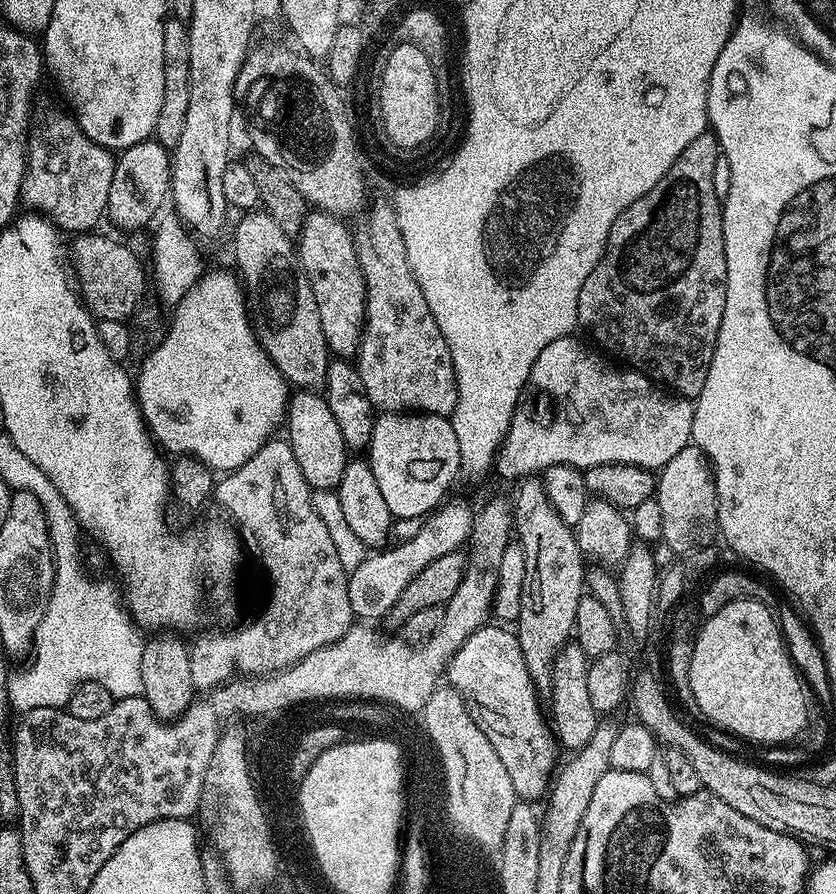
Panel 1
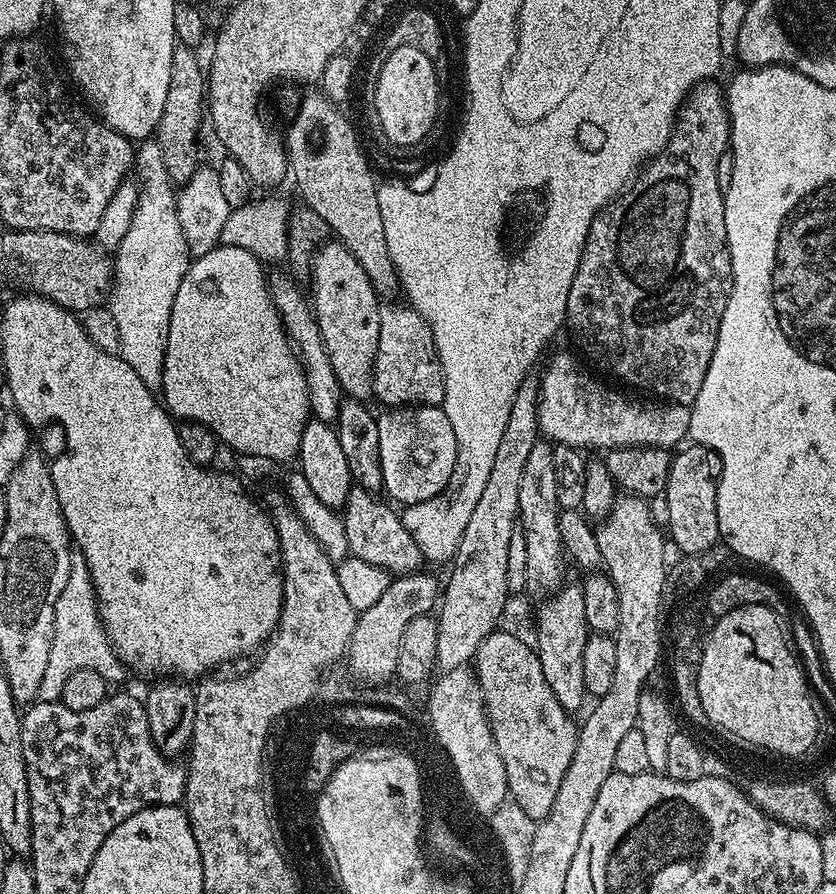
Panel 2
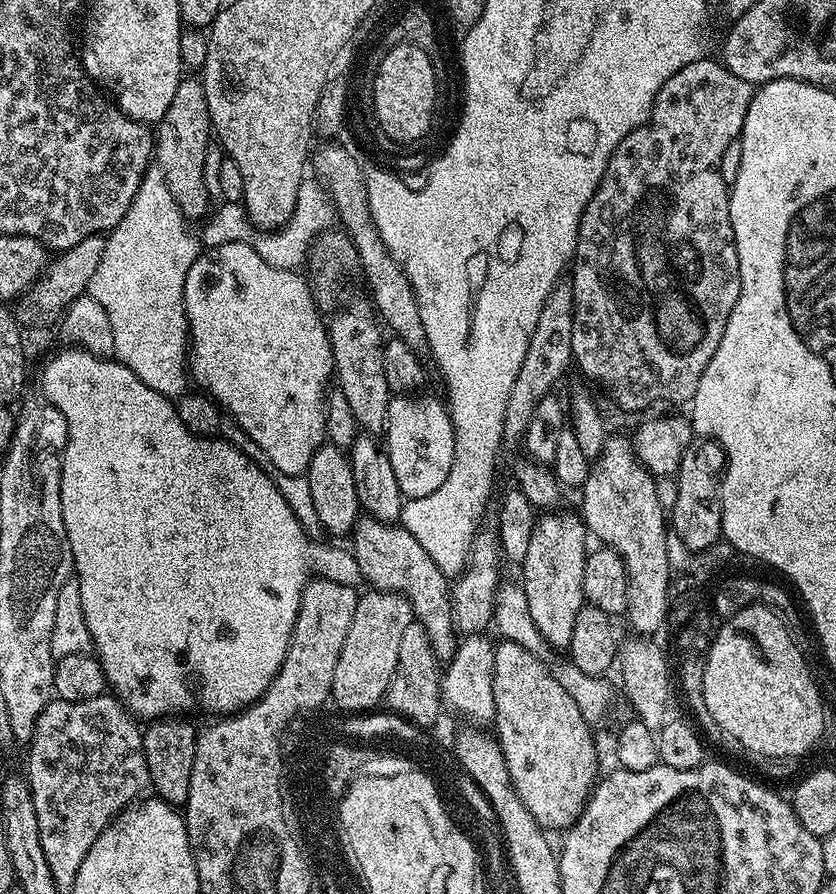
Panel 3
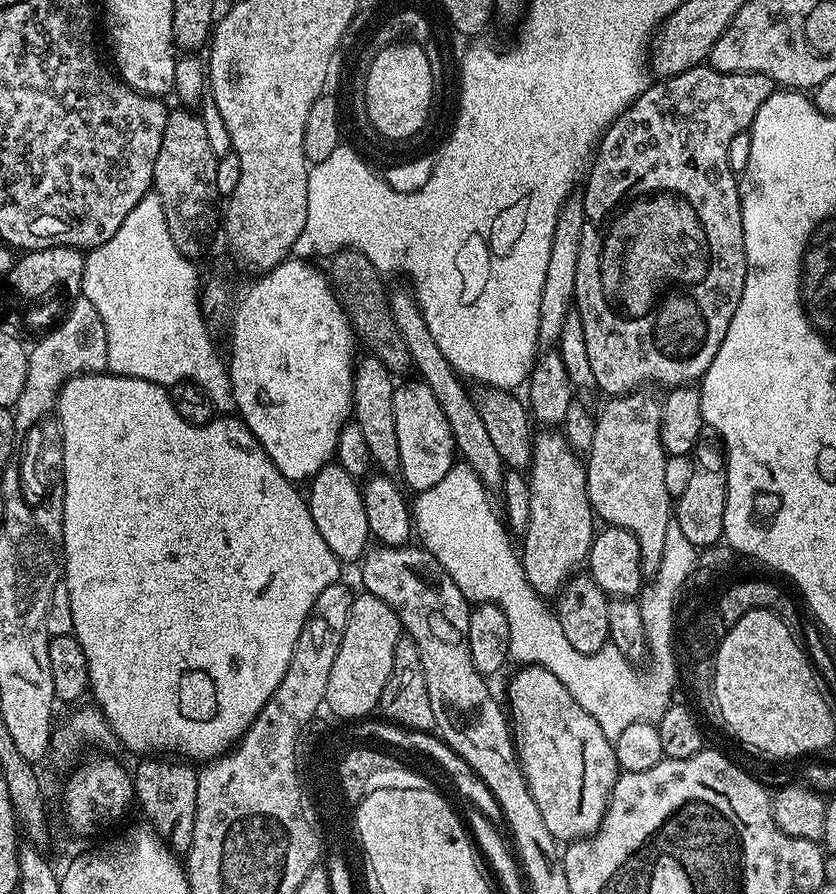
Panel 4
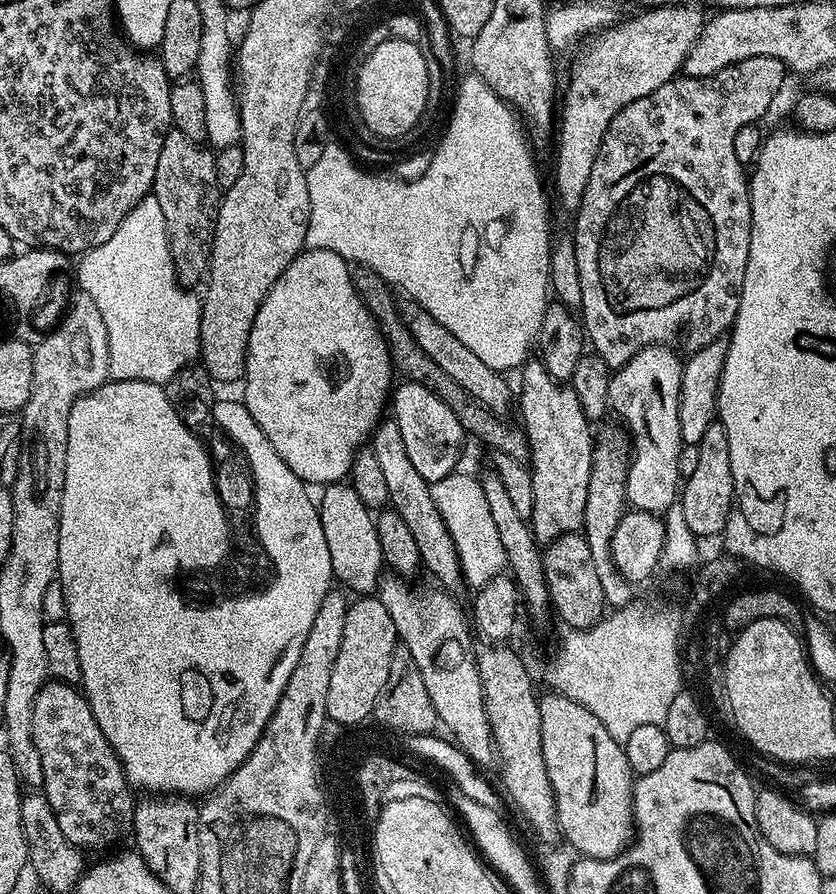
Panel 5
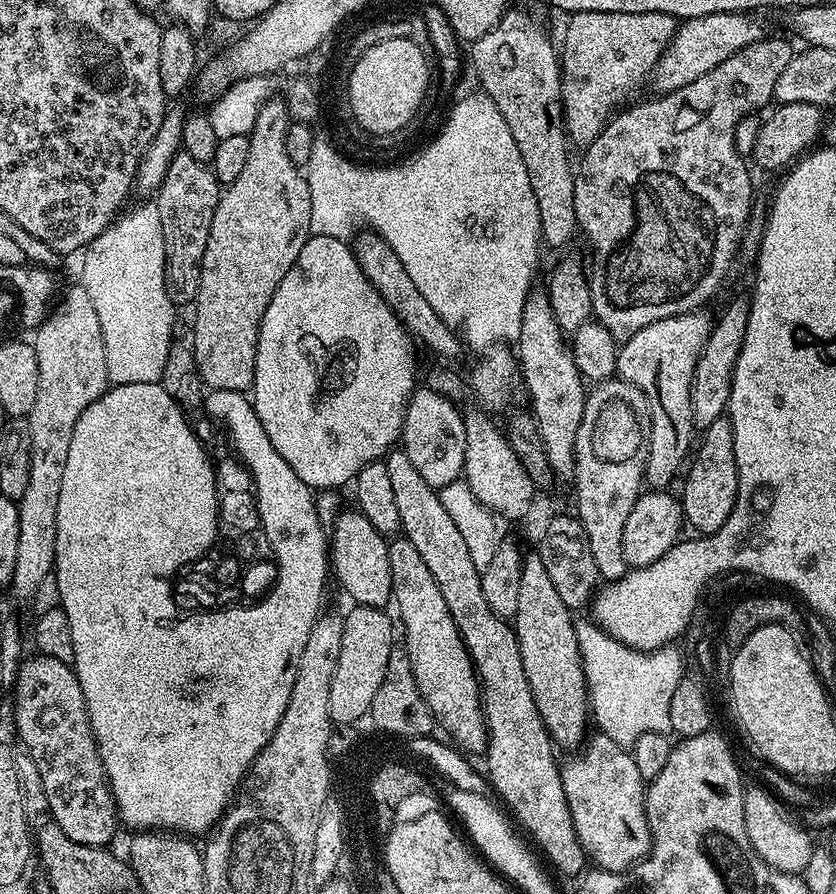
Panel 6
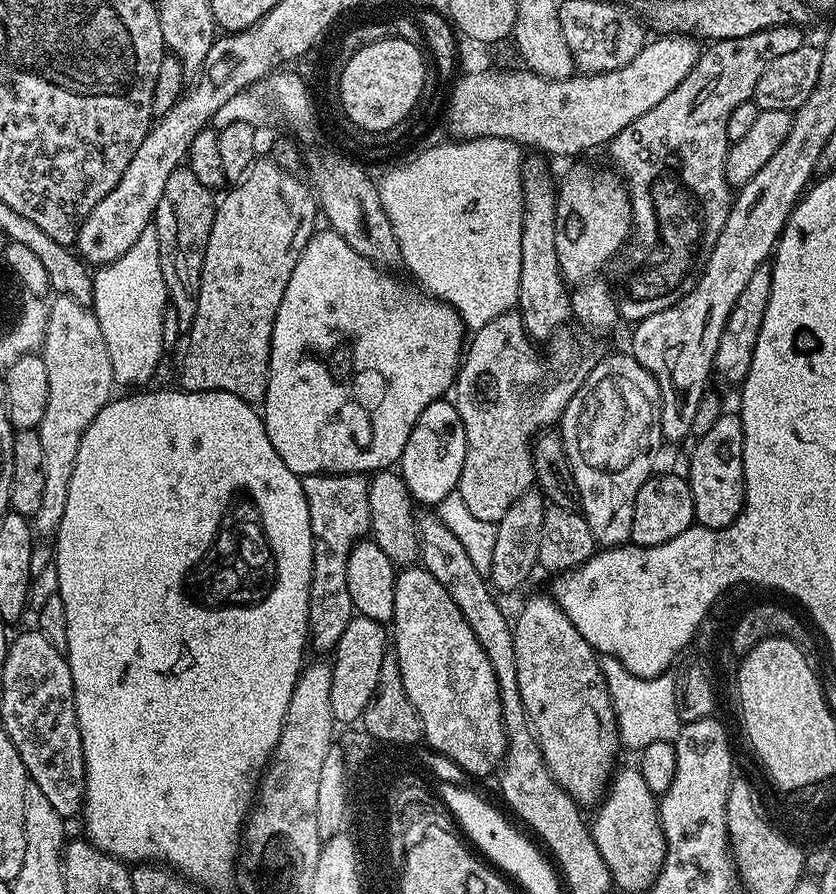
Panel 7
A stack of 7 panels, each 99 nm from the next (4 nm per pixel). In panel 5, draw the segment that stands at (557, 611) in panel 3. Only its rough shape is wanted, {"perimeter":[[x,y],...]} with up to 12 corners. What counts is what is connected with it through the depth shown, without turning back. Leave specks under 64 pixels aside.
{"perimeter":[[532,358],[518,388],[532,535],[580,532],[594,432]]}

